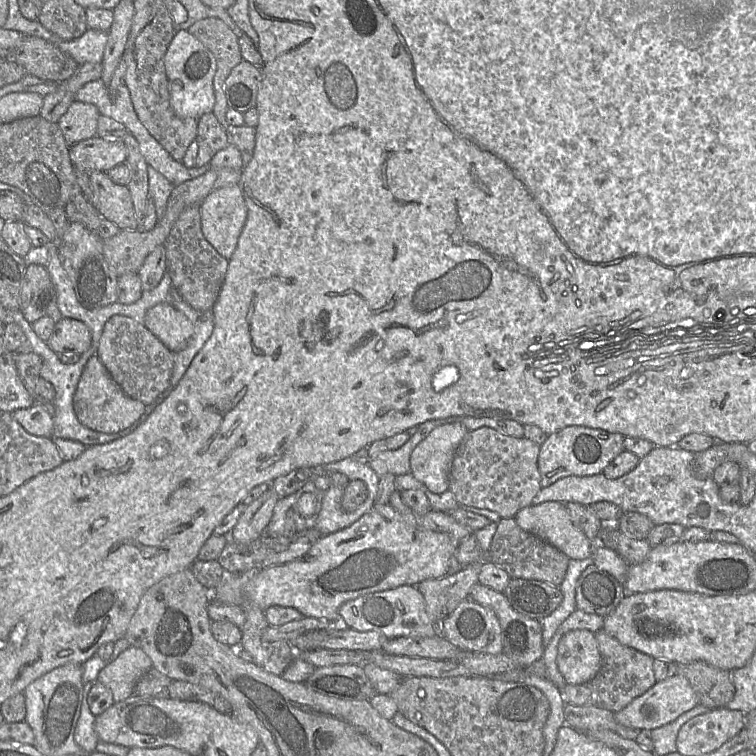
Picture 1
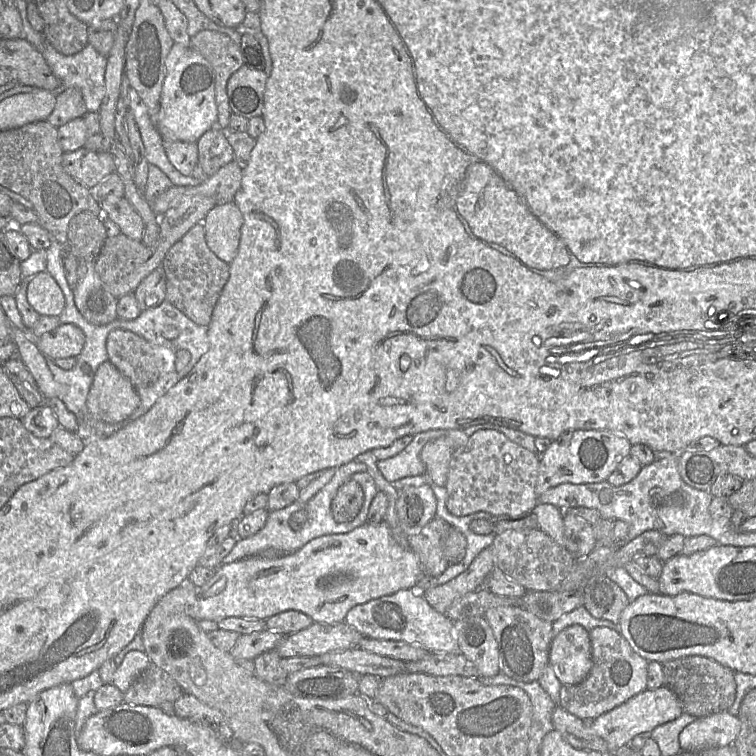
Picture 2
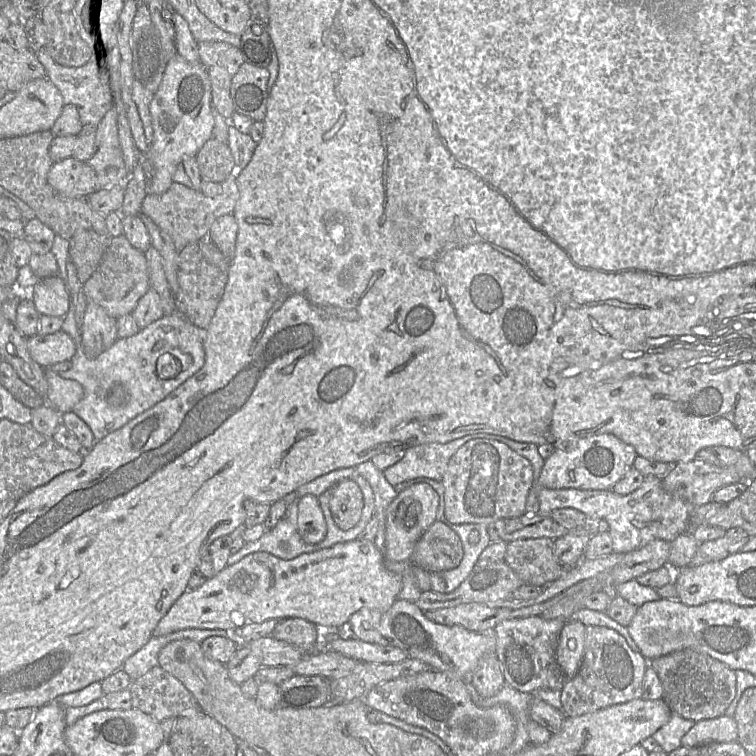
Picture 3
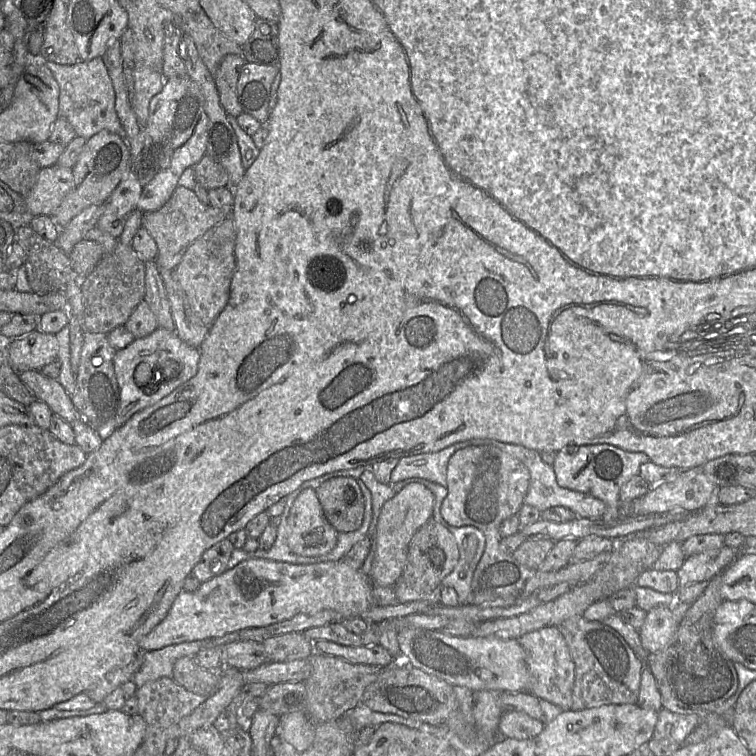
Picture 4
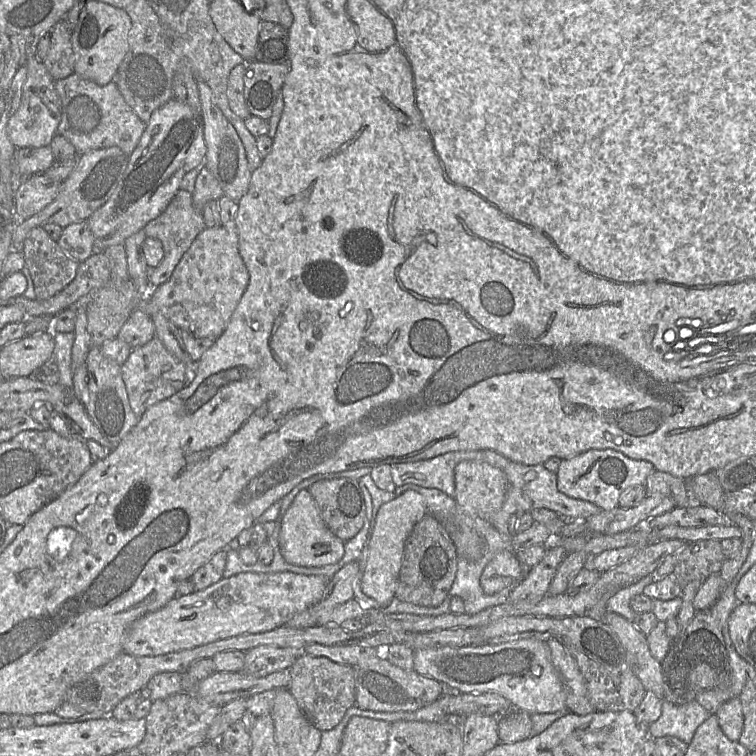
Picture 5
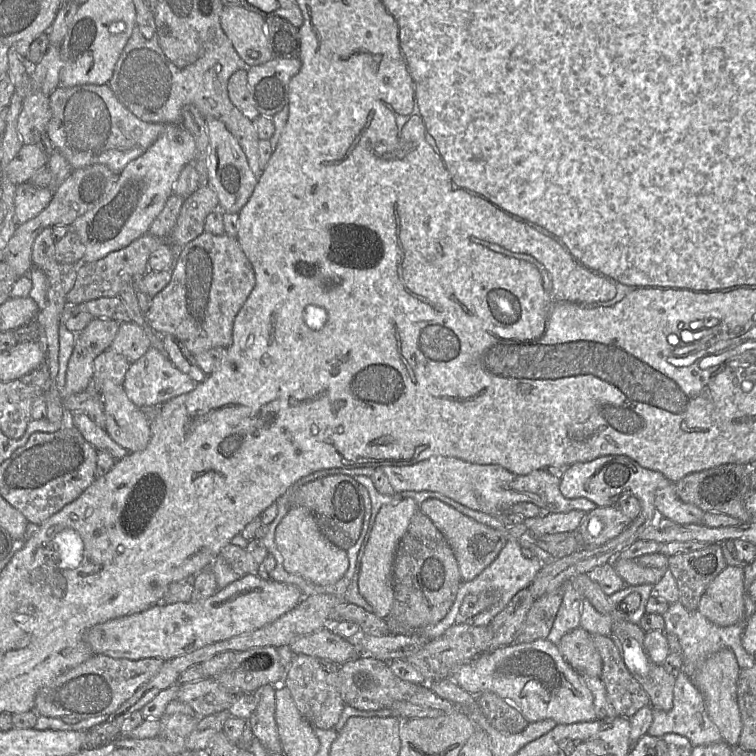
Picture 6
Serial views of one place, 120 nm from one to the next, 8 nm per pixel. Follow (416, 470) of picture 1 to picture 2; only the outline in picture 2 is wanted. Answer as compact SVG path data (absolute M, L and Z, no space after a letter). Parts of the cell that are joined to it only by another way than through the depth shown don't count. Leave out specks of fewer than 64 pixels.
M444 437L429 441L422 448L420 458L425 465L425 474L435 485L445 486L453 452L449 440Z

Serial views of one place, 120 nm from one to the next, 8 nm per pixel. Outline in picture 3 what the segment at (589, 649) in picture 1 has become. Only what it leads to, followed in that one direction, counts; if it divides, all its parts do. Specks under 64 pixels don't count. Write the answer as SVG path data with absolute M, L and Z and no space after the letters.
M570 620L563 626L556 649L556 660L566 679L578 672L584 656L586 626Z

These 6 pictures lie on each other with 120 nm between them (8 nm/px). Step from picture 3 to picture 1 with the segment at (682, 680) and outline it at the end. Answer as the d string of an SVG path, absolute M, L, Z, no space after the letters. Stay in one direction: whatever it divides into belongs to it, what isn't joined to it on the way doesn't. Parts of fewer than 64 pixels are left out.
M704 662L678 664L677 673L684 676L694 690L698 704L708 709L726 707L735 695L731 672Z

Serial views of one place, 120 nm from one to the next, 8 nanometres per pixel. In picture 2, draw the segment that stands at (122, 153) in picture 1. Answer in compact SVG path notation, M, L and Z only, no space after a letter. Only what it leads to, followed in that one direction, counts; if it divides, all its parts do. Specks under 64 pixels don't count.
M82 147L63 153L62 166L78 183L92 190L115 171L115 160L111 151L91 151Z

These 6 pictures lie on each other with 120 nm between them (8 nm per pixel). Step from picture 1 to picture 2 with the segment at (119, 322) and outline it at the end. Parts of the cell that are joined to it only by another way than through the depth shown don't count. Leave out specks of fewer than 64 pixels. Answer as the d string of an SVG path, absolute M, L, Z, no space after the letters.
M112 330L106 339L108 361L128 378L135 389L154 384L159 377L151 345L128 330Z

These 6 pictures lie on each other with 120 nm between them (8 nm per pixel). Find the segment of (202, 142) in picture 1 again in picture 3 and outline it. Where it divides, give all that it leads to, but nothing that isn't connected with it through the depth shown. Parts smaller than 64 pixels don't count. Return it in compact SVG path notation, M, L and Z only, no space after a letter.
M211 137L196 154L202 180L222 183L235 175L236 166L228 143Z

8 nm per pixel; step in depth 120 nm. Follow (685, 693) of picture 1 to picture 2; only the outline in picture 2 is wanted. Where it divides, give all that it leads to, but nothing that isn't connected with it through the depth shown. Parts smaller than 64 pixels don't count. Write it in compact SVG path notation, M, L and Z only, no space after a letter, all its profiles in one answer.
M664 685L654 690L645 689L613 710L589 721L589 725L614 752L622 747L629 746L636 735L651 733L657 726L673 721L683 713L682 705L676 694Z

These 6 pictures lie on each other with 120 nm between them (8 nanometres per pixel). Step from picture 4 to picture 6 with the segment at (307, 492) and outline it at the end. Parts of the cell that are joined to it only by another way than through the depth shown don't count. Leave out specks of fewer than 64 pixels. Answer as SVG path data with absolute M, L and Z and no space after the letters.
M292 506L276 528L275 543L282 555L284 569L318 585L338 582L349 568L347 552L331 543L320 531L308 509Z

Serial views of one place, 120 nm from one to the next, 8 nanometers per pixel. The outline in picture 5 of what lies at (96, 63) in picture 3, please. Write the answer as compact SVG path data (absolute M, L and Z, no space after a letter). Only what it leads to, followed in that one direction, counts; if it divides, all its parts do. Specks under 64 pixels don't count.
M73 73L56 80L55 89L61 102L57 134L65 137L78 155L113 146L119 147L127 155L134 151L146 124L126 103L114 81L98 85Z

